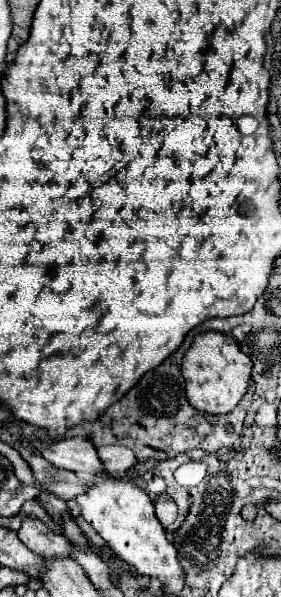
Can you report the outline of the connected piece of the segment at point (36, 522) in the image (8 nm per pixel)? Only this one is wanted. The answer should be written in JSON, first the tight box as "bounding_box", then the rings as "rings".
{"bounding_box":[18,516,70,556],"rings":[[[26,516],[18,530],[18,538],[32,552],[42,556],[64,556],[70,554],[68,540],[60,534],[54,534],[40,518]]]}

